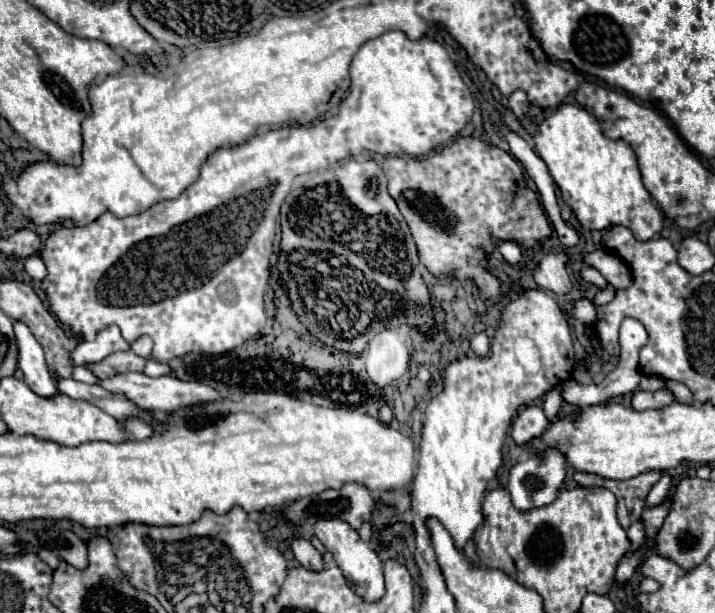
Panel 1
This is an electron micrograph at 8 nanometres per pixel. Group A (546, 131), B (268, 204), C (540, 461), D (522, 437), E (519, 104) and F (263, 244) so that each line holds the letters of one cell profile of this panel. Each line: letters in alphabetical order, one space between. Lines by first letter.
A
B F
C
D
E

